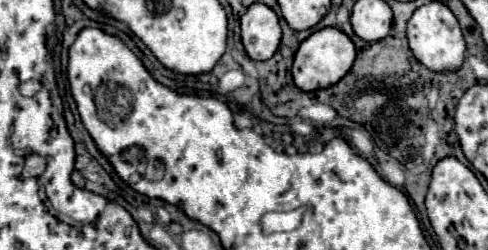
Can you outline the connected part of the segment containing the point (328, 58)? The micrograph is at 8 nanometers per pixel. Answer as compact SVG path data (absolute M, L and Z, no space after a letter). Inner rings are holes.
M324 27L320 31L314 31L308 39L304 39L300 43L296 57L294 57L294 67L292 67L294 83L302 91L326 89L330 85L338 83L350 71L354 59L356 59L356 47L354 47L352 39L336 27Z

